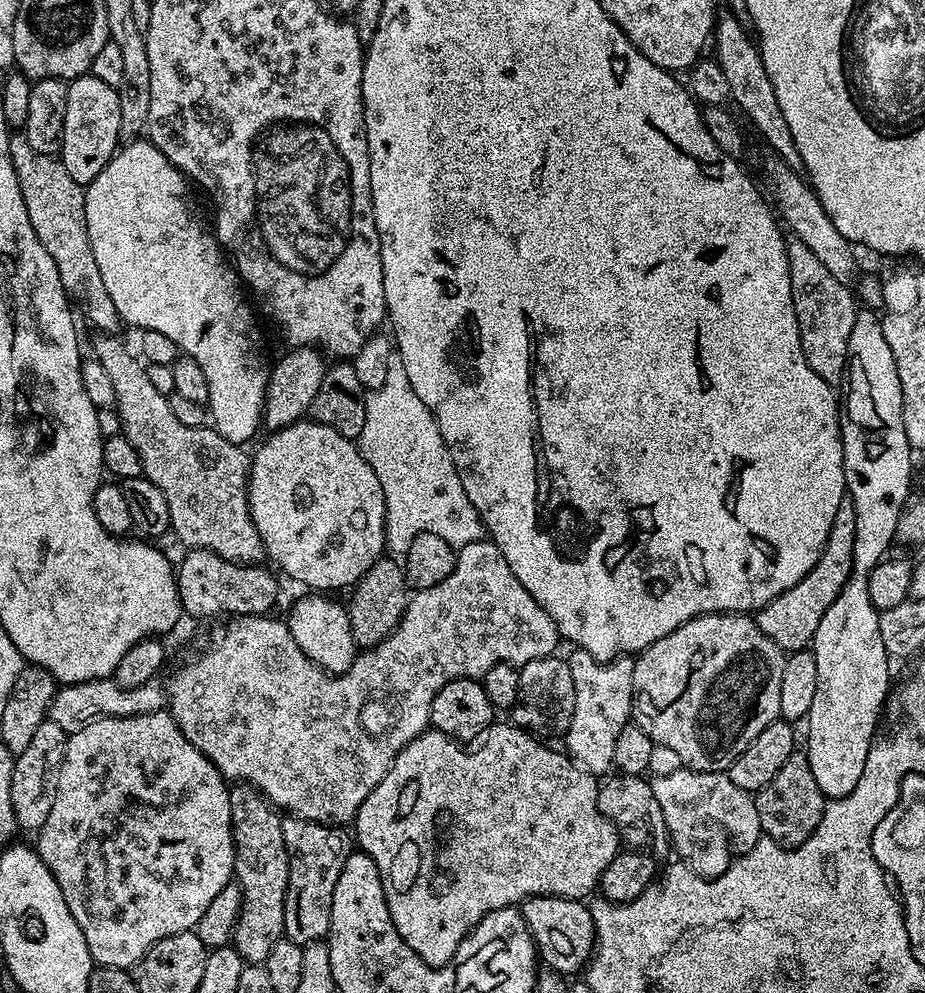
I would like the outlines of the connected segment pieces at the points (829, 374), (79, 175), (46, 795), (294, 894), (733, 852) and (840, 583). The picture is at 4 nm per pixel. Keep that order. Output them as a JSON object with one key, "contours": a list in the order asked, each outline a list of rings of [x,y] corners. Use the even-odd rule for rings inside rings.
{"contours":[[[[792,238],[787,241],[787,246],[790,294],[794,302],[794,314],[798,318],[798,334],[802,338],[802,350],[806,354],[806,362],[810,366],[810,370],[814,370],[814,374],[818,374],[818,378],[822,378],[822,382],[833,386],[839,385],[839,380],[841,383],[846,376],[850,330],[858,327],[858,320],[856,320],[857,297],[851,292],[852,297],[848,293],[849,287],[838,282],[838,278],[834,278],[834,274],[830,274],[830,270],[826,270],[826,266],[822,266],[822,262],[818,262],[814,250],[810,250],[810,246],[806,246],[806,242]]],[[[79,76],[68,84],[66,114],[64,115],[64,140],[60,144],[58,158],[66,166],[66,174],[82,186],[92,183],[98,174],[112,161],[122,137],[122,106],[120,93],[97,76]]],[[[51,718],[42,722],[38,726],[38,731],[34,733],[33,740],[28,743],[26,750],[22,750],[20,756],[15,757],[12,761],[12,777],[10,778],[10,802],[14,810],[14,818],[21,829],[35,833],[44,823],[46,818],[50,818],[50,810],[54,810],[54,798],[58,790],[58,778],[62,770],[62,762],[66,754],[69,733],[62,730],[62,726],[55,724]]],[[[284,820],[284,845],[288,851],[288,889],[284,899],[284,936],[298,945],[323,941],[328,934],[334,902],[334,886],[342,874],[342,866],[350,851],[344,845],[339,827],[315,824],[313,820]]],[[[681,766],[669,776],[651,781],[654,798],[662,806],[671,847],[680,855],[679,863],[695,876],[723,876],[733,860],[752,850],[762,838],[753,793],[730,782],[722,772],[693,772]]],[[[844,499],[834,514],[834,526],[830,528],[828,541],[818,562],[790,590],[778,594],[755,613],[758,630],[770,638],[785,654],[803,652],[809,647],[818,630],[818,622],[830,610],[830,606],[842,594],[852,573],[856,542],[856,511],[851,499]]]]}

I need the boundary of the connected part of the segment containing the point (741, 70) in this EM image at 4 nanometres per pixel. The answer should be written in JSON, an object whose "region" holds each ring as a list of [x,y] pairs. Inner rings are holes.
{"region":[[[732,14],[721,15],[714,24],[714,44],[716,40],[715,59],[721,70],[725,72],[726,82],[730,84],[732,100],[740,103],[742,111],[748,115],[750,123],[756,127],[756,132],[773,148],[775,155],[783,160],[793,170],[803,169],[804,163],[794,146],[794,134],[790,134],[790,126],[786,126],[786,118],[782,114],[782,106],[778,106],[774,86],[764,69],[759,47],[753,37],[744,33],[743,28]]]}

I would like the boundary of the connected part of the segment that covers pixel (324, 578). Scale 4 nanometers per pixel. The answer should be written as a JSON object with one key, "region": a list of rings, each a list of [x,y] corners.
{"region":[[[301,418],[295,424],[288,424],[285,428],[275,429],[272,436],[260,449],[256,456],[251,457],[248,470],[248,513],[252,515],[254,526],[264,543],[267,559],[273,560],[286,575],[300,584],[305,584],[308,590],[328,590],[324,588],[344,588],[355,585],[357,580],[362,579],[366,570],[375,560],[381,559],[386,552],[386,535],[384,532],[384,495],[382,486],[374,474],[374,470],[366,462],[366,458],[360,453],[359,447],[349,437],[344,436],[338,430],[321,424],[312,418]]]}

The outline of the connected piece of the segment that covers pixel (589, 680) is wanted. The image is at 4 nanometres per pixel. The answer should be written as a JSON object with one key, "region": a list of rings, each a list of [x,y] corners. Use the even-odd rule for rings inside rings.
{"region":[[[579,650],[573,651],[573,656],[570,656],[572,666],[572,677],[574,678],[574,694],[576,695],[576,701],[574,702],[574,718],[568,731],[566,733],[566,741],[568,740],[567,751],[570,753],[571,759],[575,760],[585,772],[589,774],[601,774],[600,772],[607,773],[609,769],[613,767],[612,759],[614,758],[614,746],[618,743],[618,734],[622,734],[622,730],[633,719],[632,715],[632,666],[633,661],[628,658],[617,658],[611,662],[605,662],[603,660],[595,660],[588,652],[581,652]]]}

